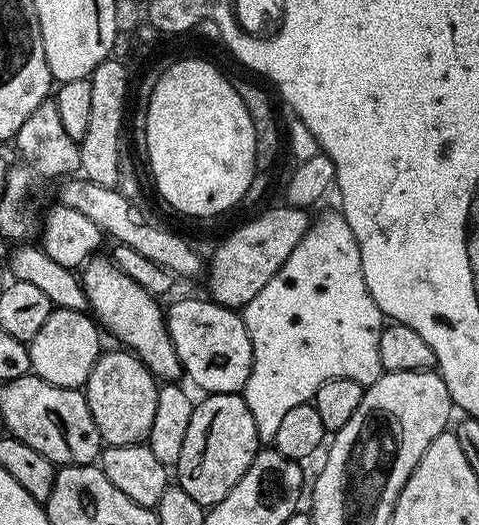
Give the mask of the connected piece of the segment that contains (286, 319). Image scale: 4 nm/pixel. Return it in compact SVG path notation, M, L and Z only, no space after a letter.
M339 210L326 212L317 223L315 220L309 226L302 241L298 241L298 245L294 245L294 253L290 253L290 257L286 257L286 265L282 265L282 269L278 269L278 273L274 273L274 277L270 277L270 281L266 281L265 287L258 292L258 297L254 297L254 301L250 301L243 307L242 314L246 333L250 333L250 345L252 346L252 368L242 394L250 409L250 414L254 416L254 425L258 429L261 444L275 444L278 428L286 417L286 413L290 413L290 409L294 409L294 405L302 405L315 400L318 389L322 385L326 385L326 381L353 379L365 388L374 381L378 381L385 372L382 357L378 357L378 341L380 340L380 332L386 326L386 319L380 314L374 297L370 297L370 289L366 289L366 277L362 277L360 246L354 237L354 229L350 229L350 225L344 220L343 214Z

